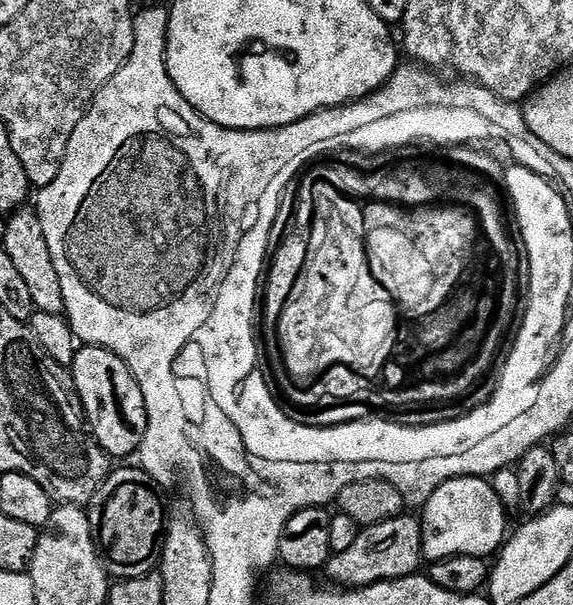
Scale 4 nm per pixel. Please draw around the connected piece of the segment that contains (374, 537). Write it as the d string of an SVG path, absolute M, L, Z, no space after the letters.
M403 513L392 521L384 521L380 525L361 528L357 532L354 543L350 543L342 552L331 554L326 564L325 574L331 575L335 584L346 589L371 587L373 583L386 583L390 579L404 579L415 574L424 563L422 553L422 524L410 513Z

